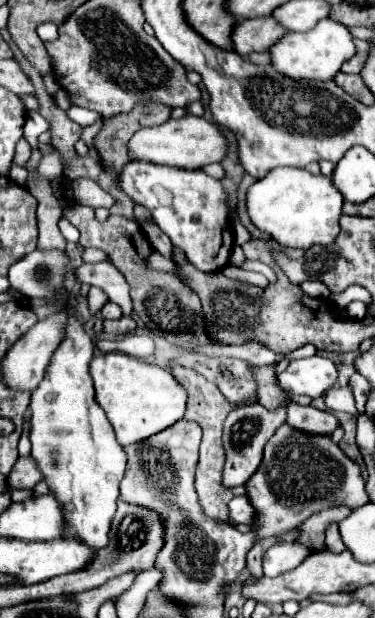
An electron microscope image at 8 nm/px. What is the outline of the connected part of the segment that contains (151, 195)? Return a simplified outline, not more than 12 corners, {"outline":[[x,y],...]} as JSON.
{"outline":[[130,162],[116,186],[202,272],[228,264],[222,184]]}

